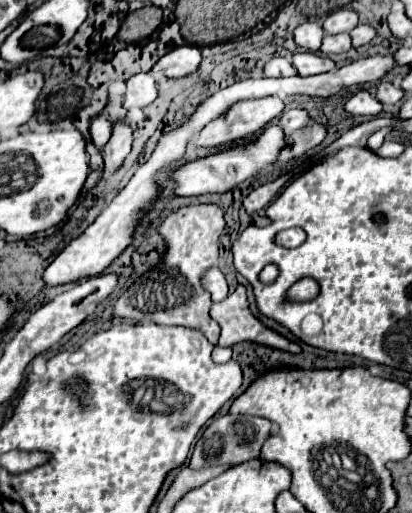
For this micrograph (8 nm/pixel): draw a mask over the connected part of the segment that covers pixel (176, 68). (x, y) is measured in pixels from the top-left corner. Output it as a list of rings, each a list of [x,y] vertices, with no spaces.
[[[183,45],[183,47],[173,49],[165,57],[161,57],[157,65],[153,67],[153,73],[163,71],[167,77],[187,77],[199,69],[201,59],[203,57],[201,57],[199,47]]]

